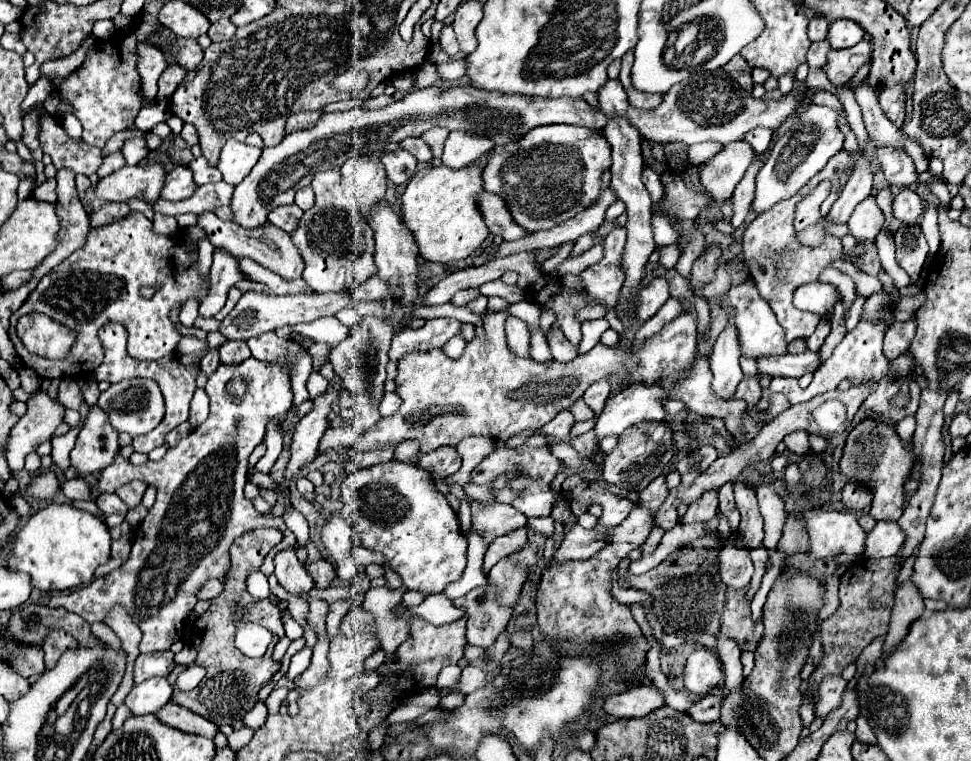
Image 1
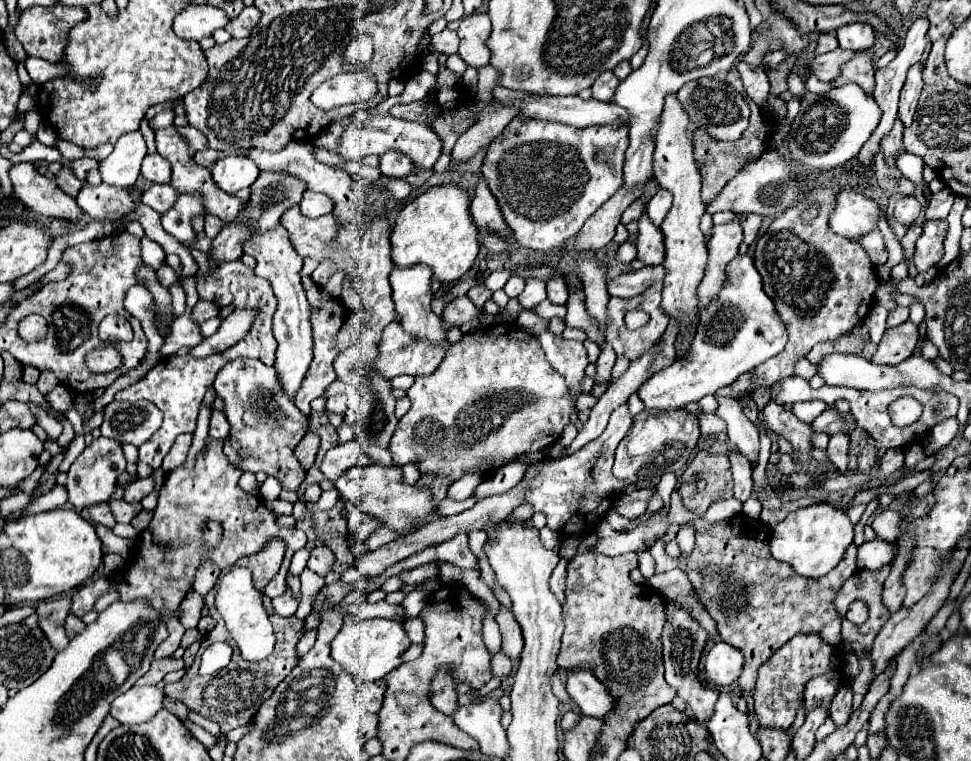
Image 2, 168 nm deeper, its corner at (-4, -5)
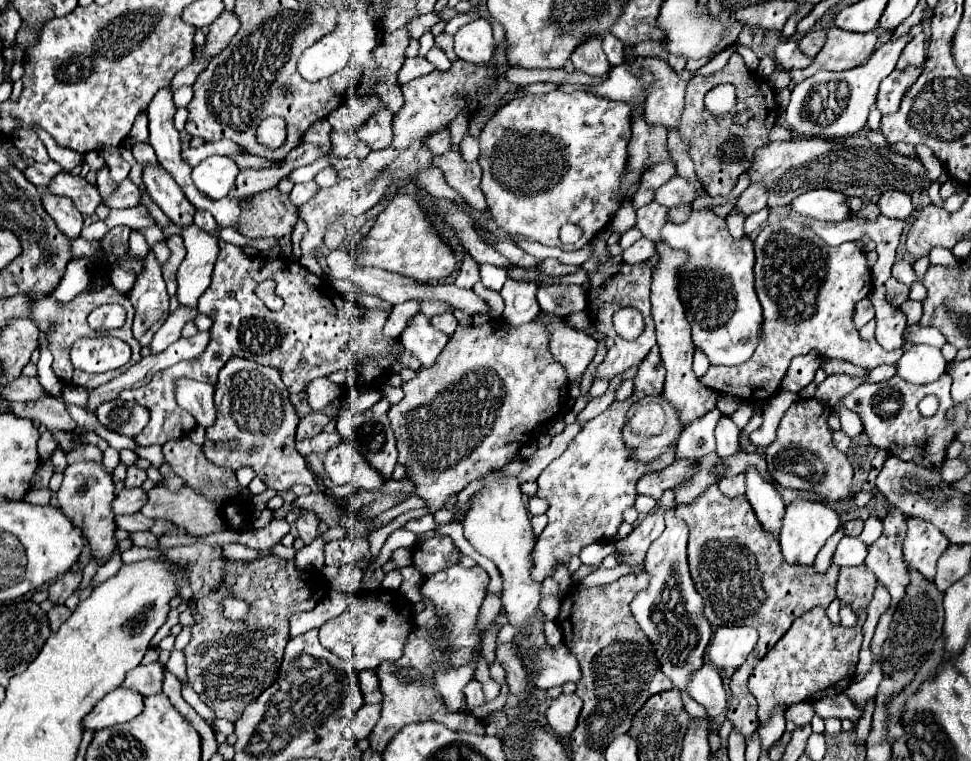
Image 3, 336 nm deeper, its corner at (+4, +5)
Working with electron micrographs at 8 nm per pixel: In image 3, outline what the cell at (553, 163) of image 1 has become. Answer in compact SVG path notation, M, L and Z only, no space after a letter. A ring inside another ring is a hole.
M549 92L549 94L535 94L535 96L519 96L513 98L509 104L499 108L493 118L487 120L487 124L481 130L479 144L481 144L481 154L479 154L479 166L483 168L483 178L481 178L481 190L487 198L487 208L497 222L499 228L503 228L507 234L519 234L525 238L531 238L535 242L541 242L545 246L563 246L559 240L559 228L567 222L579 226L583 230L583 236L579 238L579 248L589 244L613 218L621 204L621 176L627 170L627 142L631 136L631 110L625 102L609 100L603 96L597 96L593 92Z

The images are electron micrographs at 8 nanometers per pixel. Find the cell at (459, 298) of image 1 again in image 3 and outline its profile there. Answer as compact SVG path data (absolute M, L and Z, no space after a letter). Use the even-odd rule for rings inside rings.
M421 302L421 308L419 308L419 312L425 314L427 318L431 318L435 314L443 314L447 310L449 310L449 304L445 304L445 302Z

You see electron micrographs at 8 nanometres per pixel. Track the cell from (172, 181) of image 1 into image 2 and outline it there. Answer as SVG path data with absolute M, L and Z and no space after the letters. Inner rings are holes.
M153 184L143 190L143 204L151 206L159 214L171 210L173 204L177 202L177 198L179 198L179 194L177 194L177 190L173 190L173 184L169 184L169 186Z

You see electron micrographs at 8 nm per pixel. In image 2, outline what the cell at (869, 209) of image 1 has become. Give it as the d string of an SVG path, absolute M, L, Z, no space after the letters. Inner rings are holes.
M845 186L837 196L837 208L829 216L829 226L841 236L857 238L873 232L879 218L881 206L873 198Z

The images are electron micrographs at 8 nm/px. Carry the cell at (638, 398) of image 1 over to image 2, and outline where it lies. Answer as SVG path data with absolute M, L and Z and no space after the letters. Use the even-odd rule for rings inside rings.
M739 254L727 264L727 280L717 298L703 310L701 326L697 326L689 354L653 374L637 394L645 410L681 410L689 402L699 402L703 396L715 394L741 374L777 356L785 344L787 330L771 298L763 292L763 280L753 266L753 258Z

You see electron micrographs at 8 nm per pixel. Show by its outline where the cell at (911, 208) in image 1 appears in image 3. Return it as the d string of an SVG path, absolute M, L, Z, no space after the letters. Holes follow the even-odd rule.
M885 192L879 200L877 200L877 206L881 210L881 214L885 218L899 218L899 220L905 220L907 216L911 216L913 212L913 204L911 204L911 198L903 192Z

